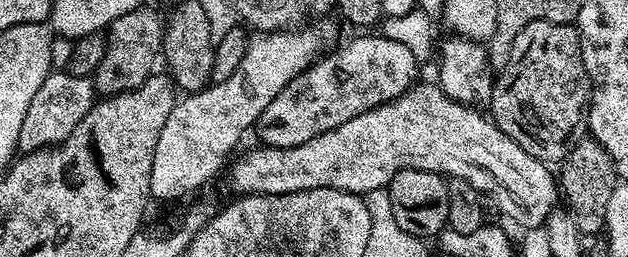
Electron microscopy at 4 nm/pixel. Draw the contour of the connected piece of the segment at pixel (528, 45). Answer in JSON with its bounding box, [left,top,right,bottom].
[490,20,592,166]

